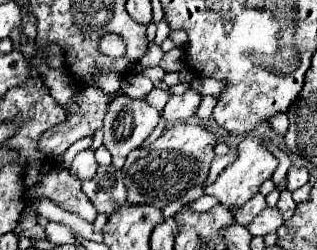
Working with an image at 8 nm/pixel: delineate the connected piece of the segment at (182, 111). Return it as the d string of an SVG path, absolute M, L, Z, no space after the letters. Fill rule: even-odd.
M187 89L183 95L171 95L167 105L165 105L165 111L163 111L163 117L167 119L167 123L175 123L175 121L183 121L183 119L189 119L195 115L197 107L201 105L203 101L203 95L199 95L197 89Z

